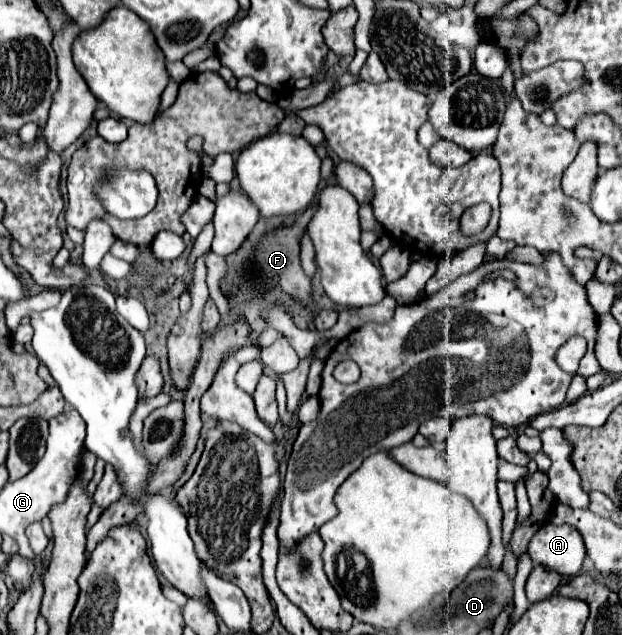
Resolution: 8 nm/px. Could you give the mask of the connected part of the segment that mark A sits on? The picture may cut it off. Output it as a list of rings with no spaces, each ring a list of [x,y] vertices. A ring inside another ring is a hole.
[[[544,523],[532,537],[528,555],[536,565],[544,565],[564,577],[572,577],[578,575],[586,549],[580,533],[574,527]]]

